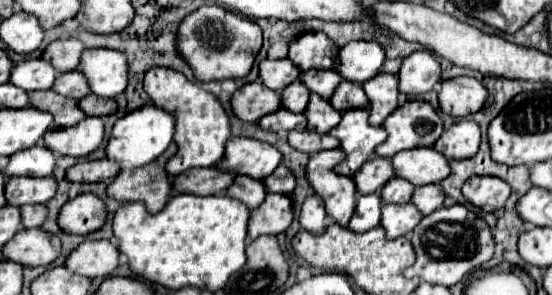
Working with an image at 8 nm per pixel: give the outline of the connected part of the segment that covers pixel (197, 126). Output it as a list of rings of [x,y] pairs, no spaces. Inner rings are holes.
[[[154,67],[154,69],[146,71],[144,89],[150,95],[150,99],[154,101],[154,105],[158,105],[160,109],[166,109],[170,113],[176,113],[178,125],[176,125],[174,141],[178,145],[178,153],[166,163],[166,171],[172,177],[176,177],[192,167],[212,167],[222,159],[224,145],[230,139],[232,131],[230,131],[230,117],[224,111],[224,107],[216,95],[212,95],[210,91],[192,83],[180,71],[174,71],[168,67]]]

